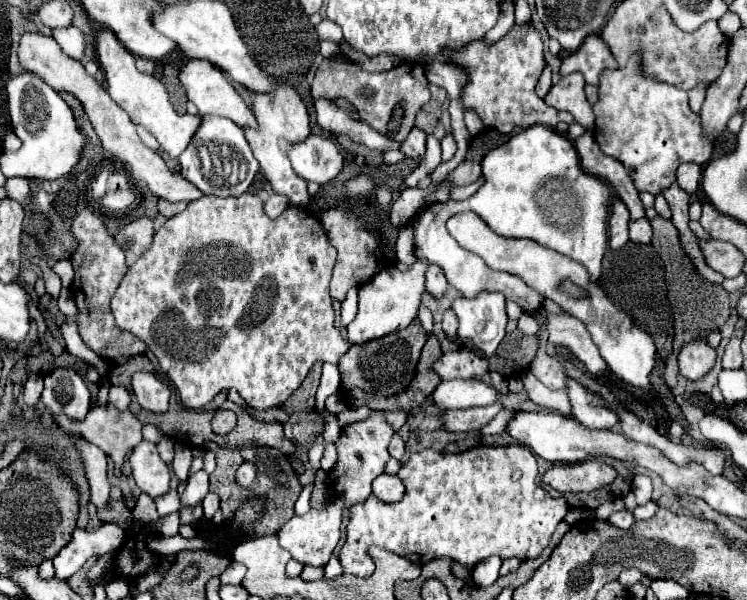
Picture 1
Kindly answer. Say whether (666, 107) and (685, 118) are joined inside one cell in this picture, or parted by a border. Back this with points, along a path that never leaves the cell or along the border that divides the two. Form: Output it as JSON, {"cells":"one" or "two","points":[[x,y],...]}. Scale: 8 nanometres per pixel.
{"cells":"one","points":[[675,117]]}

